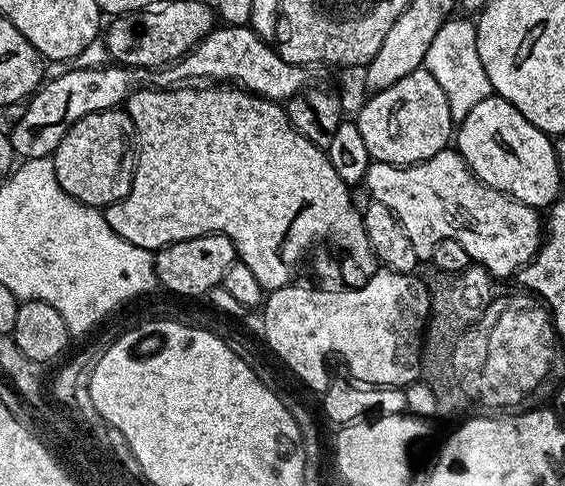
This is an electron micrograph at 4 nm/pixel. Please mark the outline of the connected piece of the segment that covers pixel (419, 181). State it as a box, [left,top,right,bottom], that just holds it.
[365,148,545,280]

